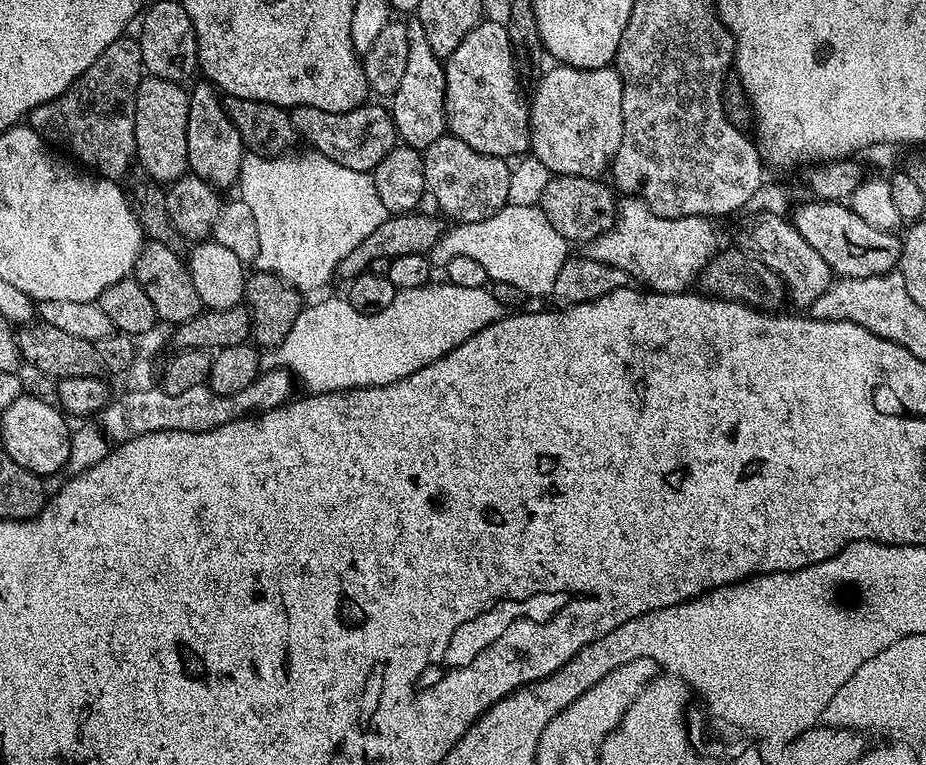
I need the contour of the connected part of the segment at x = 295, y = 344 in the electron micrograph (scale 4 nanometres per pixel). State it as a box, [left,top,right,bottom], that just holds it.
[271,282,501,394]

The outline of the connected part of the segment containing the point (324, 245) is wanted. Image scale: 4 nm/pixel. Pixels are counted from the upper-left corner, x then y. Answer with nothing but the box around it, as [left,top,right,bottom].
[238,150,390,294]

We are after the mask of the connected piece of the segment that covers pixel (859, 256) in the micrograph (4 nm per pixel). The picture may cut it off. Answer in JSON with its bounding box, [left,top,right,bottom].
[794,199,902,278]

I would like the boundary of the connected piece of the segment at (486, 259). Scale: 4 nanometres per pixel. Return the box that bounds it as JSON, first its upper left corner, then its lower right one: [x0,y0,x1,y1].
[430,204,570,298]

